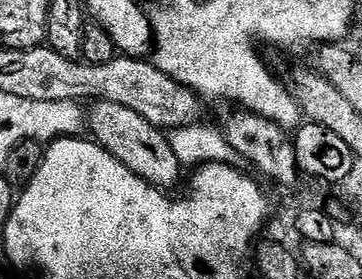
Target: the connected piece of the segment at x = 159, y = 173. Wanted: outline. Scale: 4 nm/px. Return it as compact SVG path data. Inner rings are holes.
M98 100L87 109L86 128L91 139L102 145L111 156L118 158L118 162L122 162L126 170L130 170L147 184L161 190L172 190L179 182L182 165L175 143L164 137L167 136L165 129L156 128L150 122L146 122L142 114L134 114L134 110L118 106L118 102Z

